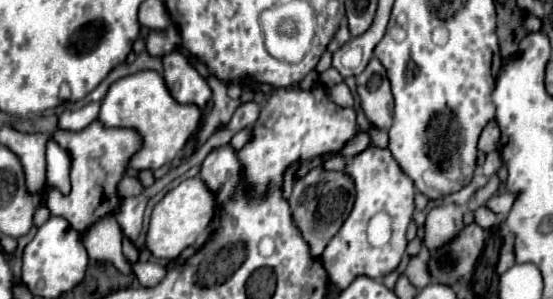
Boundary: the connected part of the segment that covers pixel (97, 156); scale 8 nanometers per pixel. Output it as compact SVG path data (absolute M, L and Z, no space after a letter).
M91 122L81 132L57 130L53 134L57 142L71 152L71 194L63 196L59 190L49 190L45 196L45 206L49 206L51 216L63 216L77 232L85 232L93 222L111 214L119 206L117 182L125 176L129 158L141 148L141 138L127 128L105 128L101 122Z

